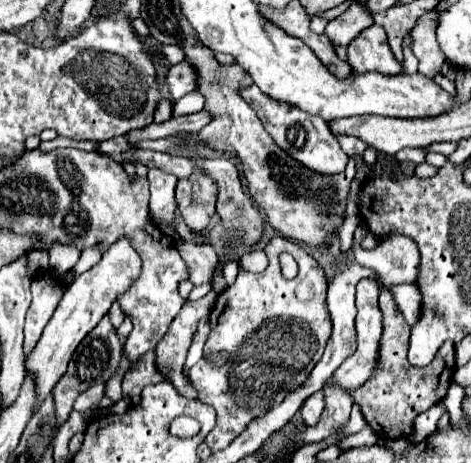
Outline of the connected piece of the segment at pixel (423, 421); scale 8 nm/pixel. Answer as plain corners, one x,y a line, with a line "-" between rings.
444,402
440,404
440,406
436,406
436,408
430,408
430,410
426,410
426,412
422,412
422,414
418,414
416,418
414,418
414,434
410,434
410,442
422,442
424,438
428,438
434,430
436,430
436,424
438,424
438,420
440,420
440,416
444,414
444,410
446,410
446,406
444,406

